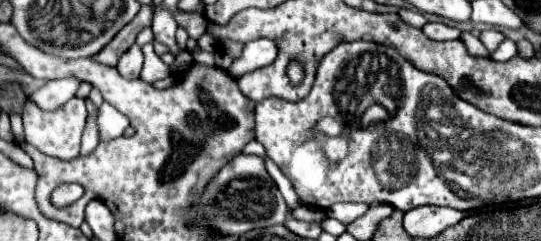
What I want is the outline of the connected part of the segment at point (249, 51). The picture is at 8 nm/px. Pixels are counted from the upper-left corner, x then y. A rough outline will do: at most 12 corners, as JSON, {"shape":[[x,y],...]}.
{"shape":[[270,38],[244,44],[240,58],[230,66],[240,78],[270,64],[278,46]]}

